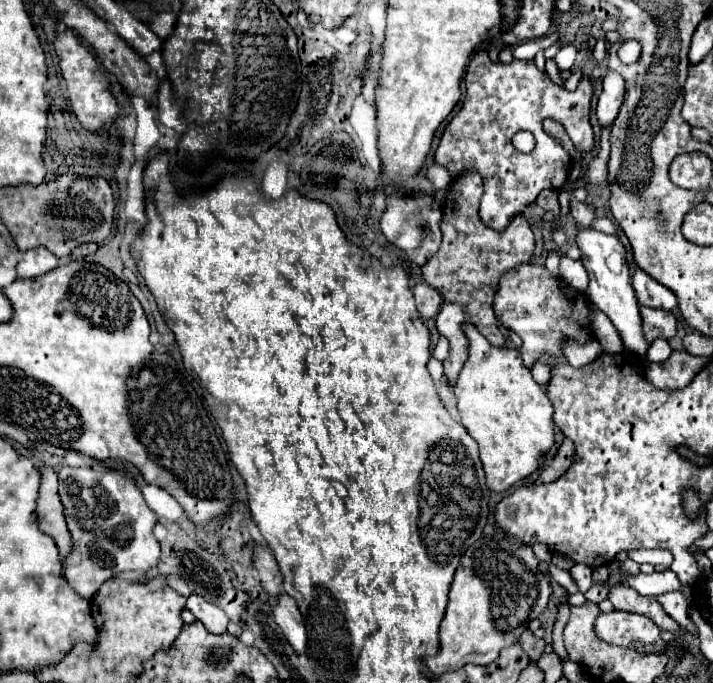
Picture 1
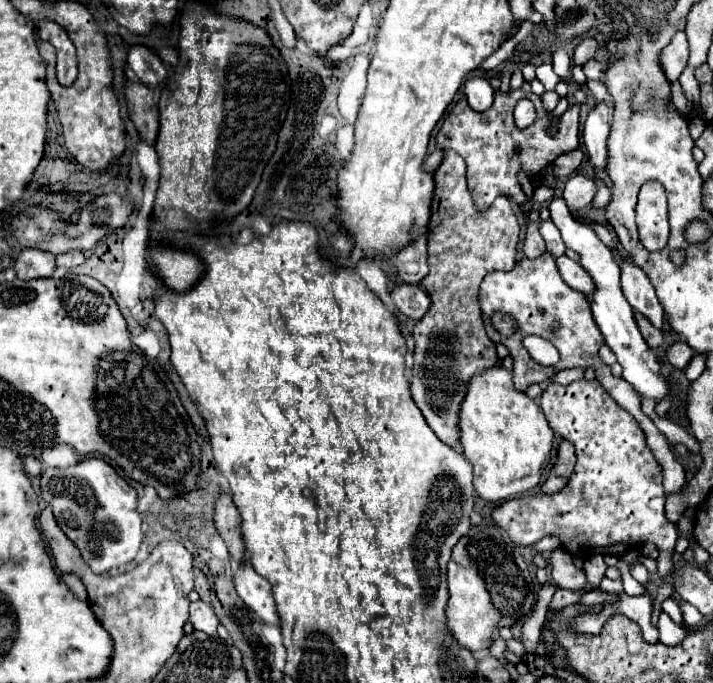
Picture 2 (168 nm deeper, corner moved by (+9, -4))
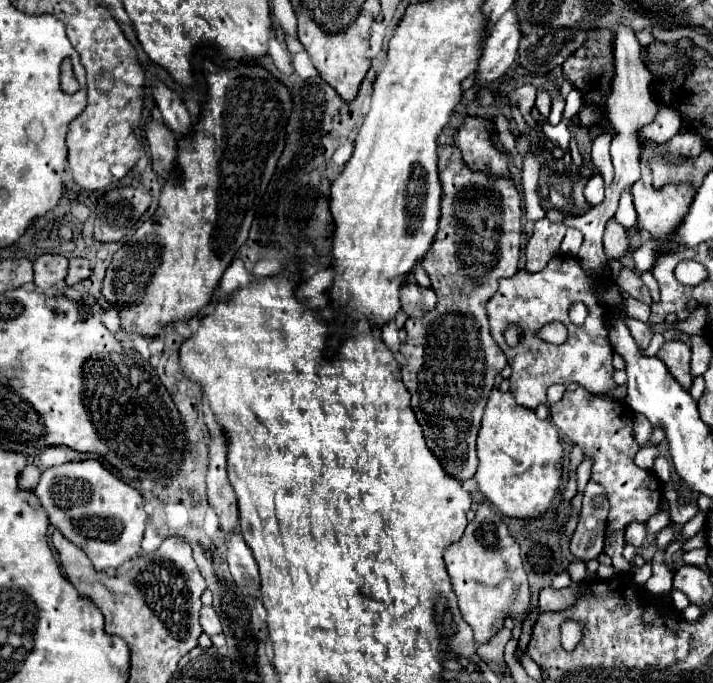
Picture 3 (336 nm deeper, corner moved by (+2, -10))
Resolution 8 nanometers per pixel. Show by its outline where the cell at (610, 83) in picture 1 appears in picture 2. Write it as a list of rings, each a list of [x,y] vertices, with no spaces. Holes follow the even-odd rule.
[[[601,102],[591,108],[583,130],[583,142],[591,168],[595,170],[595,176],[607,184],[607,188],[611,188],[611,180],[607,178],[607,138],[611,132],[611,122],[613,110],[607,110],[607,102]]]

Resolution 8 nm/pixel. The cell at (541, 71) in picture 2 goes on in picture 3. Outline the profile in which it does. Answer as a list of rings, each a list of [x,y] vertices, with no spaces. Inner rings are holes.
[[[546,90],[538,92],[538,98],[536,98],[536,108],[540,110],[540,114],[542,114],[544,118],[548,118],[550,108],[552,108],[552,100],[550,100],[550,94],[548,94]]]

